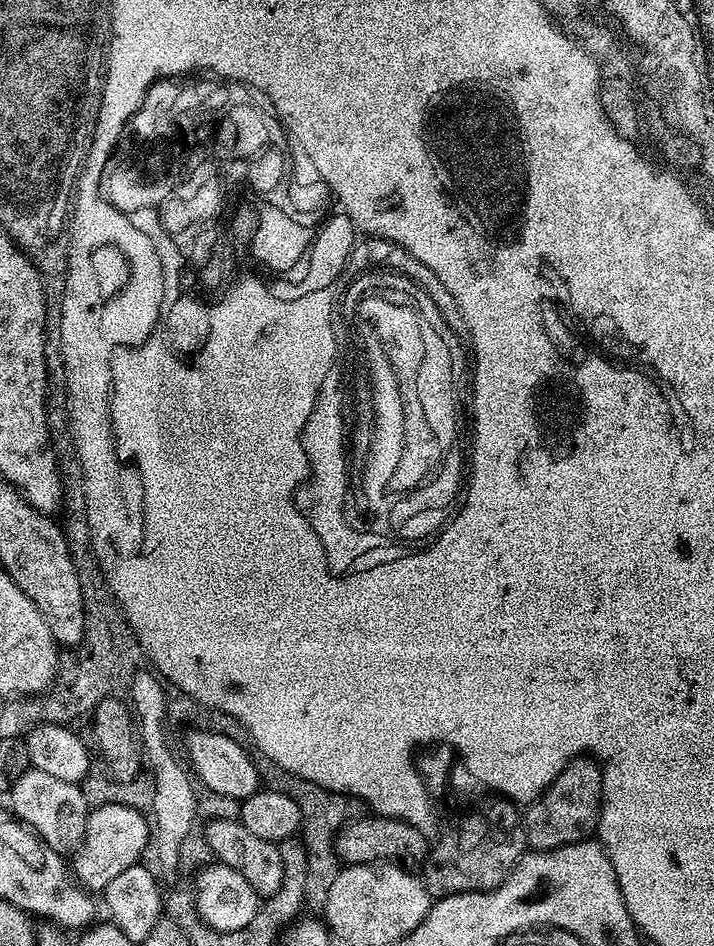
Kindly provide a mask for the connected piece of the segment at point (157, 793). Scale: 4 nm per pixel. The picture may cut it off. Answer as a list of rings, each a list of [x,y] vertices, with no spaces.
[[[168,745],[161,746],[160,771],[152,776],[152,797],[148,800],[149,809],[147,808],[150,813],[150,831],[146,848],[149,853],[153,852],[153,856],[145,855],[142,860],[146,870],[158,874],[161,881],[170,879],[179,868],[182,844],[196,820],[196,796],[192,786],[194,782],[185,765],[182,762],[181,764]]]

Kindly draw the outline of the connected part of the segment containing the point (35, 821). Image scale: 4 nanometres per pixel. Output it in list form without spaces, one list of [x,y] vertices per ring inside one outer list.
[[[29,766],[24,768],[22,774],[6,789],[6,796],[11,811],[55,852],[64,854],[79,844],[84,833],[84,819],[89,806],[77,781],[54,778],[54,774],[46,774],[46,770]]]

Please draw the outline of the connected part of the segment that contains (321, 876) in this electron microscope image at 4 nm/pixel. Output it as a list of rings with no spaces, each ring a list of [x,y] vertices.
[[[262,755],[255,757],[257,777],[267,787],[274,790],[282,790],[294,798],[298,810],[300,811],[300,827],[298,835],[304,841],[306,854],[306,878],[302,881],[302,901],[303,907],[323,909],[326,889],[330,887],[331,880],[334,879],[338,867],[338,857],[334,851],[334,837],[336,829],[345,823],[344,800],[345,797],[338,792],[329,792],[328,789],[310,782],[306,778],[294,775],[290,770],[286,770],[278,764],[276,760],[271,760]]]

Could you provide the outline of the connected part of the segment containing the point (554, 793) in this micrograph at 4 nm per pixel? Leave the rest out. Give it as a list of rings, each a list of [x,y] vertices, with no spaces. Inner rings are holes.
[[[591,755],[574,756],[558,770],[558,774],[540,792],[539,796],[527,801],[522,827],[524,839],[532,848],[553,848],[583,840],[593,835],[596,820],[600,817],[600,770],[601,765]]]

